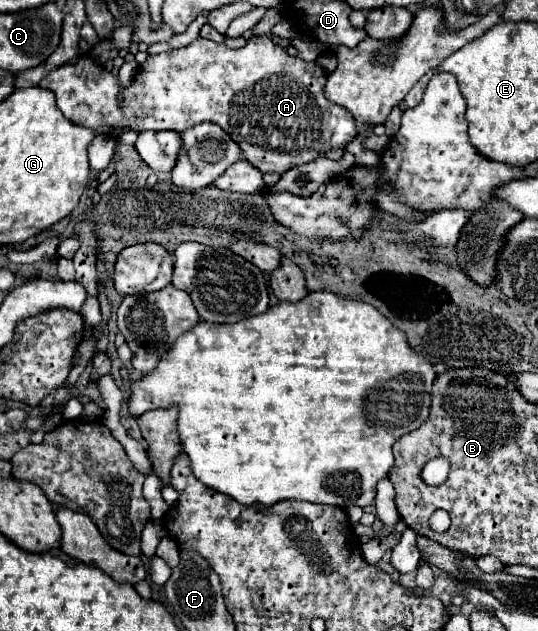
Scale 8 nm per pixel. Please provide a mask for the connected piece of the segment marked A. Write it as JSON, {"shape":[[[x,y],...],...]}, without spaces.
{"shape":[[[255,36],[251,38],[243,48],[239,50],[231,50],[227,48],[225,44],[215,44],[207,38],[197,38],[195,42],[191,42],[189,46],[185,48],[179,48],[179,50],[169,50],[169,52],[161,52],[161,54],[155,54],[155,56],[149,56],[135,72],[133,76],[133,82],[129,86],[121,86],[119,78],[105,70],[105,66],[101,62],[97,62],[93,56],[89,54],[79,54],[75,60],[51,70],[41,82],[39,86],[41,88],[47,88],[55,94],[55,104],[57,108],[63,112],[63,116],[67,120],[71,120],[73,124],[77,126],[85,126],[85,128],[91,128],[95,134],[103,134],[103,132],[111,132],[113,136],[117,136],[117,132],[123,132],[123,130],[137,130],[137,132],[143,132],[143,130],[175,130],[175,132],[181,132],[181,130],[187,130],[199,122],[213,122],[217,126],[221,126],[241,148],[241,158],[247,160],[249,164],[253,164],[257,170],[261,170],[263,174],[265,172],[277,172],[277,174],[283,174],[287,172],[289,168],[293,166],[299,166],[299,164],[307,164],[319,156],[323,156],[323,152],[331,150],[331,148],[343,148],[349,140],[353,140],[357,136],[355,132],[355,122],[351,120],[351,114],[345,110],[345,108],[339,108],[337,104],[331,104],[325,96],[323,96],[323,84],[327,80],[327,74],[325,70],[317,64],[317,62],[305,62],[301,58],[295,58],[295,56],[289,56],[281,46],[277,46],[275,42],[271,42],[267,36]]]}

